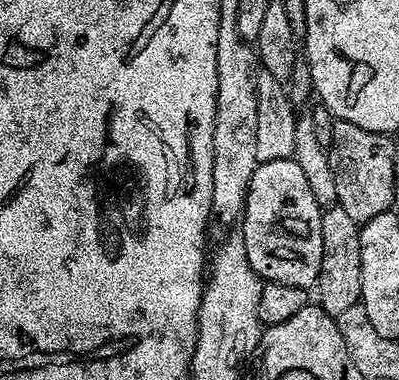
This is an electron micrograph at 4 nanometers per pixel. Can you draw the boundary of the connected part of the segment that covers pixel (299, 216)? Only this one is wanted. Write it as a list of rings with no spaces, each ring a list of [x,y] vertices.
[[[293,157],[260,163],[247,186],[247,200],[241,214],[245,253],[249,253],[249,265],[253,265],[259,278],[269,283],[310,288],[318,280],[321,269],[322,216],[323,211],[313,197],[313,189],[309,189],[309,184],[305,182],[305,172]]]

